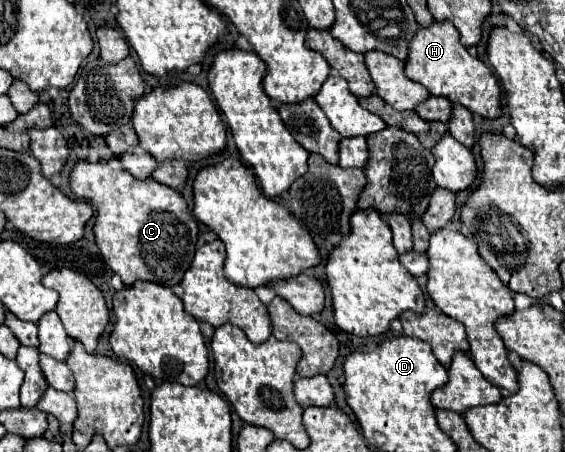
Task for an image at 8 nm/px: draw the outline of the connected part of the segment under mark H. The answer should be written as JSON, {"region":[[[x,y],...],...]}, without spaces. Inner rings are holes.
{"region":[[[434,21],[430,27],[422,27],[416,33],[408,51],[406,77],[424,85],[432,95],[446,97],[480,117],[496,119],[502,115],[502,89],[498,79],[480,59],[468,53],[468,49],[460,43],[458,29],[450,21]]]}

